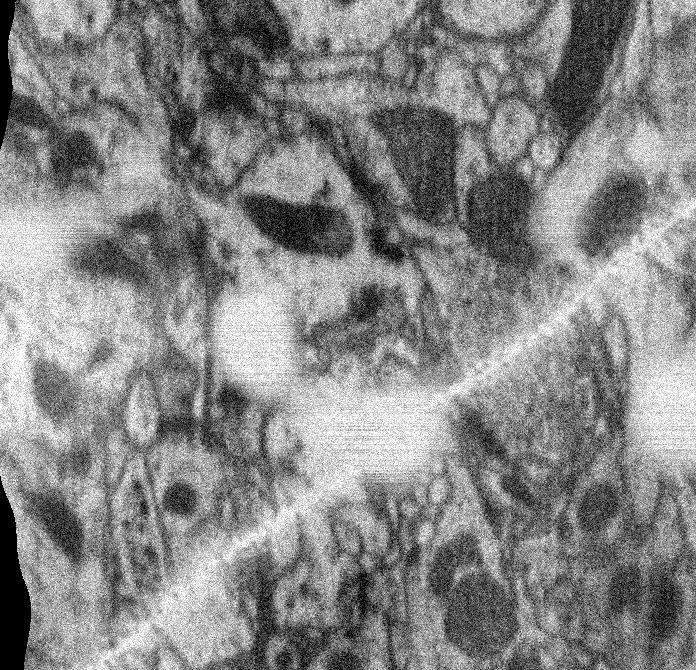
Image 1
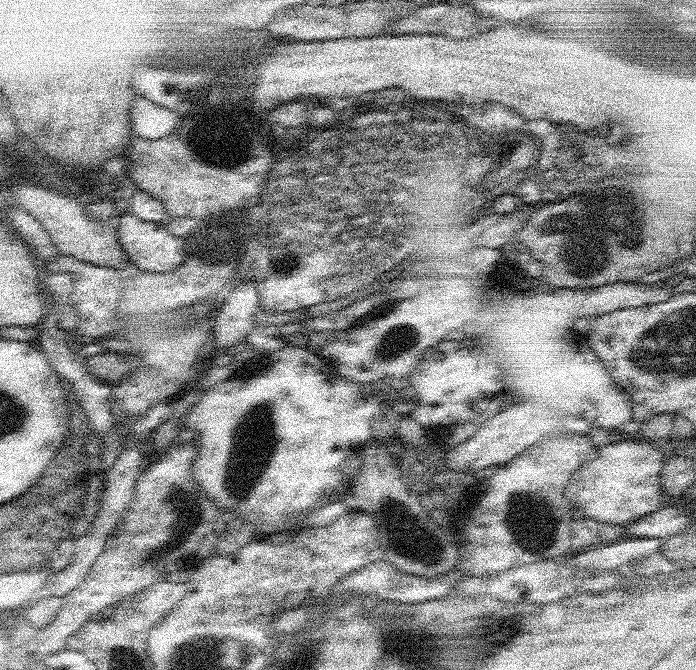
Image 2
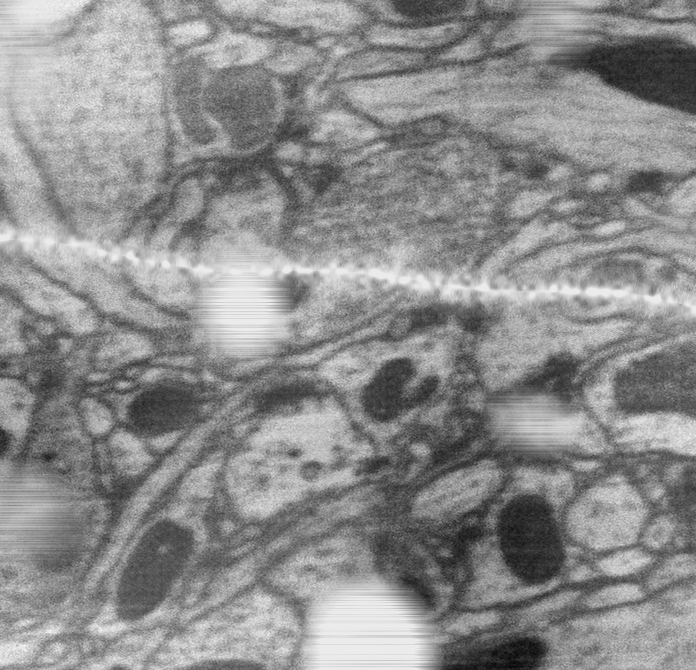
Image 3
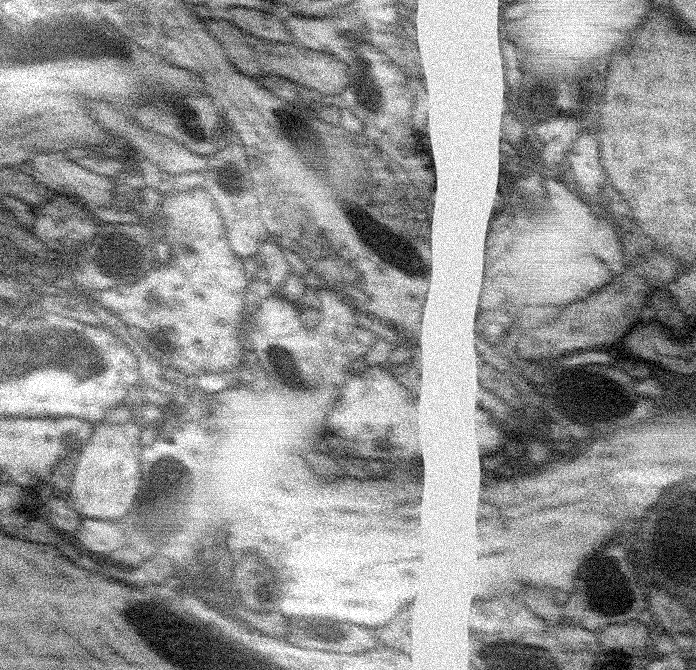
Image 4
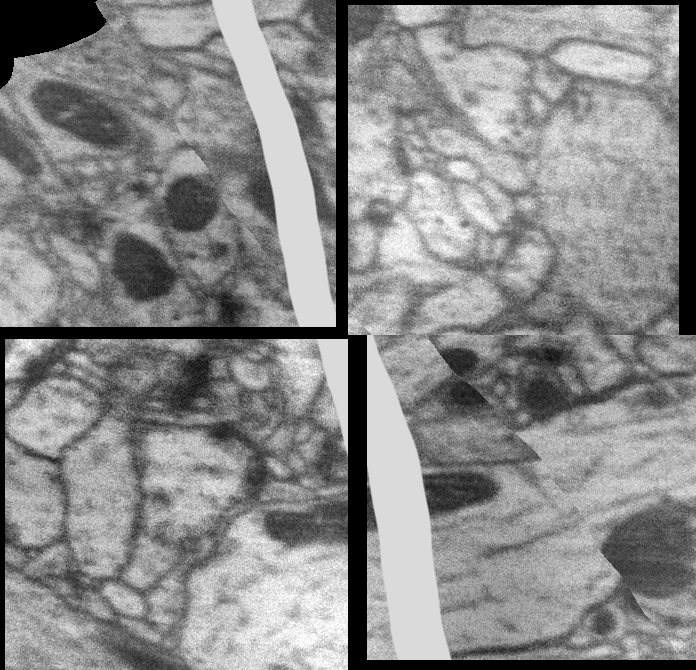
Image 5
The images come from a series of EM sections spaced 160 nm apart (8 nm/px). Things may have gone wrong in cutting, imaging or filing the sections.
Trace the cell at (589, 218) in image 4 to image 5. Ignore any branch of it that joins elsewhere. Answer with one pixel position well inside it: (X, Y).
(471, 200)

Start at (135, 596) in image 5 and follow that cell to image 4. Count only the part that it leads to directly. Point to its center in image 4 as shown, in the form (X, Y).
(103, 538)

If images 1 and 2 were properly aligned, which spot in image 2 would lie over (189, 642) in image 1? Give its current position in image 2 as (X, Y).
(664, 500)

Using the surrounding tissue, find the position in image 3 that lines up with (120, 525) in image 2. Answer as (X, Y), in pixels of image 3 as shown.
(120, 561)

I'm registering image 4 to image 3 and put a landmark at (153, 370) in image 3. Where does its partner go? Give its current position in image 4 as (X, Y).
(601, 353)

